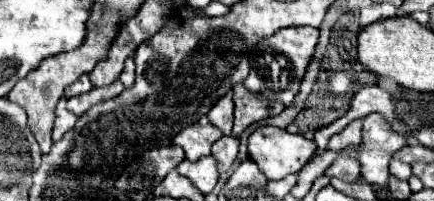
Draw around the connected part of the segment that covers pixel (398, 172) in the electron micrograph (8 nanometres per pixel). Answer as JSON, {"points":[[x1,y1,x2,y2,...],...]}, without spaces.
{"points":[[391,161,391,175,401,181,407,181,411,177,411,165,401,161]]}

